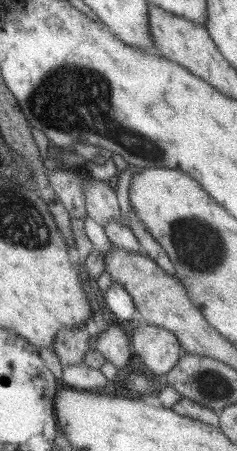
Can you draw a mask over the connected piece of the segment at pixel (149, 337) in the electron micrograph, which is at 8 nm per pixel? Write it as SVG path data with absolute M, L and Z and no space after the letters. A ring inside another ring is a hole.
M141 322L132 331L130 342L132 354L140 357L142 364L153 375L168 373L185 353L169 330L146 322Z

